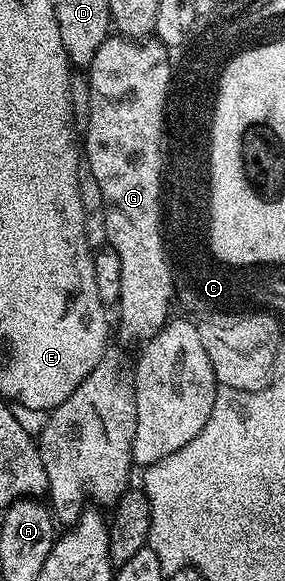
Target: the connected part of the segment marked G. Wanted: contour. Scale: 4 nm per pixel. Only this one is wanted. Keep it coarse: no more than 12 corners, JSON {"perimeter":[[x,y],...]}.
{"perimeter":[[107,36],[84,162],[120,256],[128,341],[166,325],[156,274],[171,51]]}

